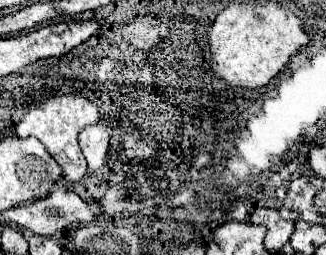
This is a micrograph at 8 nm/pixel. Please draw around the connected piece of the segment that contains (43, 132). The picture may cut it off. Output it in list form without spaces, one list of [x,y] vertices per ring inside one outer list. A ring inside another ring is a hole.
[[[68,93],[68,97],[50,97],[36,105],[36,109],[28,109],[28,113],[22,117],[20,125],[16,125],[18,137],[30,137],[34,135],[40,139],[48,151],[56,157],[56,161],[64,169],[64,179],[68,181],[80,181],[86,175],[86,161],[78,147],[78,133],[82,127],[92,125],[100,121],[98,107],[92,105],[90,99],[86,99],[80,93]]]

